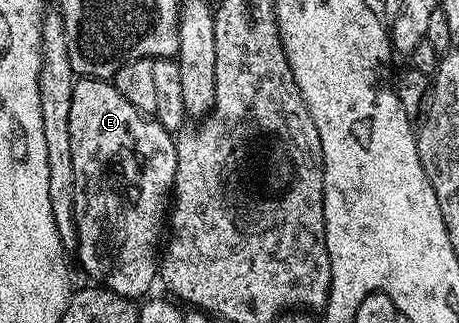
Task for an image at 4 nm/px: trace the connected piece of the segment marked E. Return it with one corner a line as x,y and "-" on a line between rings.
103,78
76,79
73,102
69,105
69,146
73,150
79,264
95,279
92,281
122,296
146,297
151,283
157,280
161,237
169,212
168,193
172,191
177,162
181,158
180,153
175,153
171,140
174,140
172,133
166,132
154,118
145,119
144,113
125,102
114,83

